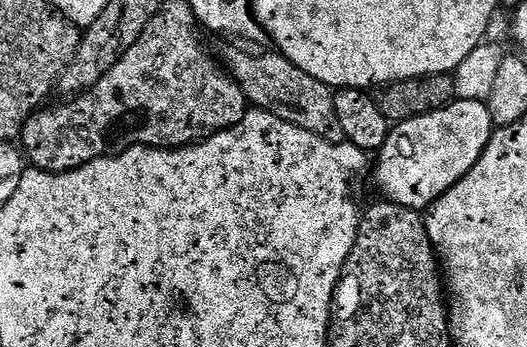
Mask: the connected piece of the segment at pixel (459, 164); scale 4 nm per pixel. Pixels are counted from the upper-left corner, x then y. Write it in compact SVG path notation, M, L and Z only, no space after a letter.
M457 98L449 106L441 110L433 110L424 116L409 118L405 122L394 125L388 131L387 140L377 153L379 169L375 176L379 179L382 195L393 204L400 204L406 208L426 210L435 201L440 200L481 158L485 146L489 142L493 125L486 103L481 100L464 100Z

